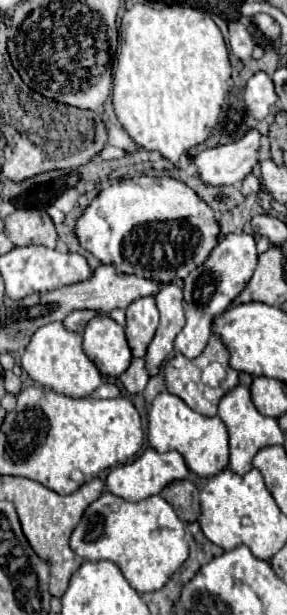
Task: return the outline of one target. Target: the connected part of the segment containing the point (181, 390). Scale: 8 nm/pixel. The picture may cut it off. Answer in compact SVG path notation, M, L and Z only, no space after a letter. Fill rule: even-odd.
M211 334L209 344L207 344L205 350L201 352L201 356L189 360L189 358L185 358L183 354L175 354L171 360L167 360L167 364L165 364L165 368L163 368L163 376L165 376L167 390L169 390L171 394L179 396L189 408L193 408L195 412L199 412L199 414L203 414L203 416L215 416L215 414L217 414L217 404L219 404L219 400L221 400L233 386L237 386L237 382L239 382L239 372L229 366L229 352L227 352L225 344L223 344L215 334ZM211 362L219 362L219 364L227 370L227 378L225 378L217 388L209 388L209 386L205 386L205 384L201 382L201 372L203 372L203 368L207 368Z

